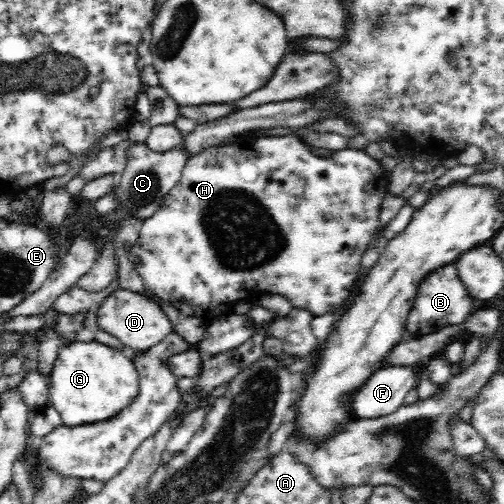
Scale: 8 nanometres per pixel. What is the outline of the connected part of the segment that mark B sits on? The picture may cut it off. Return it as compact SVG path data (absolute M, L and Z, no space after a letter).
M453 263L439 266L426 275L414 297L413 307L407 314L403 338L410 340L438 332L446 326L462 324L477 307L477 301L467 294L465 286L457 275Z

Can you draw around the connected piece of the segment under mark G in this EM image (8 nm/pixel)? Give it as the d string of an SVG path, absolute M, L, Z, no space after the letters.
M96 340L62 346L50 373L49 403L60 414L66 427L113 420L138 397L139 374L132 356Z

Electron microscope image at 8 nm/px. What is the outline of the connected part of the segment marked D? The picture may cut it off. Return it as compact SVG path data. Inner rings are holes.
M125 289L112 290L96 311L100 330L110 332L128 350L148 350L151 346L156 346L158 342L162 342L170 332L173 332L173 326L160 306L152 299Z

